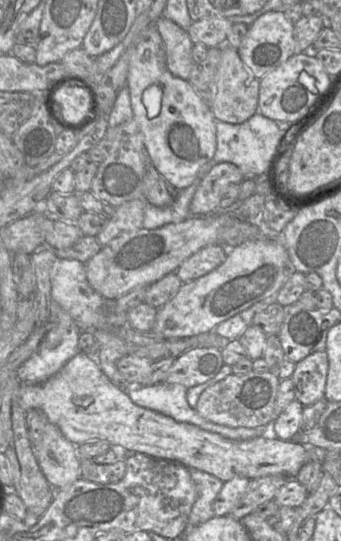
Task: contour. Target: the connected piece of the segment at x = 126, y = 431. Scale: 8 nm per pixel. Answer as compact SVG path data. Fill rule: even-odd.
M80 352L71 358L54 376L42 384L22 384L19 404L24 411L40 409L50 423L56 425L62 435L79 446L88 441L107 441L111 446L120 446L126 450L145 454L147 456L164 459L182 464L187 468L194 468L209 473L223 482L235 477L255 480L270 475L282 475L288 479L295 479L300 468L308 461L318 458L323 461L325 450L310 448L299 442L283 441L276 437L256 437L238 441L225 438L198 426L177 422L147 408L137 406L129 398L122 386L115 385L101 370L95 357Z

